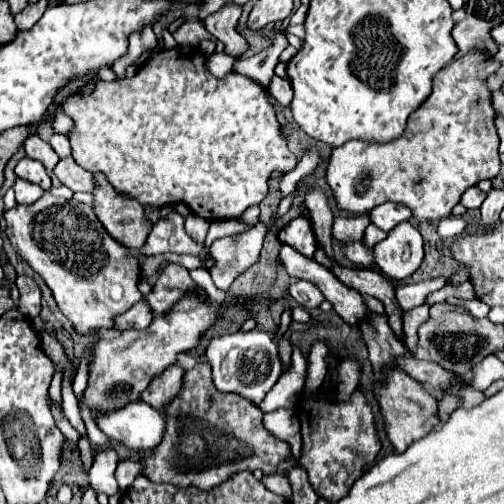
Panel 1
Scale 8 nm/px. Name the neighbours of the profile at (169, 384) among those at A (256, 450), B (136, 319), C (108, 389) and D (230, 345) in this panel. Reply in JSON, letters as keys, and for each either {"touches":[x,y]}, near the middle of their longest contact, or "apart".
{"A":{"touches":[178,392]},"B":"apart","C":{"touches":[155,377]},"D":"apart"}

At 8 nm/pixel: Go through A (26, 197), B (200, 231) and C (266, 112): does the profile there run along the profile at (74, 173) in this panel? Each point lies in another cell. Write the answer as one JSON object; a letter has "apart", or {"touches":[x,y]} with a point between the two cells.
{"A":"apart","B":"apart","C":{"touches":[81,165]}}

